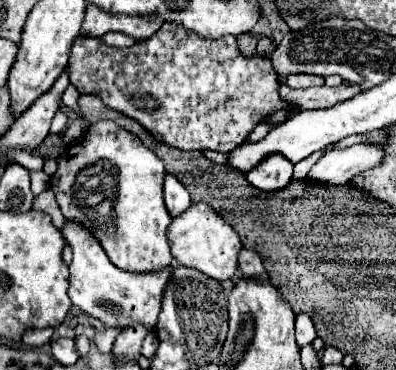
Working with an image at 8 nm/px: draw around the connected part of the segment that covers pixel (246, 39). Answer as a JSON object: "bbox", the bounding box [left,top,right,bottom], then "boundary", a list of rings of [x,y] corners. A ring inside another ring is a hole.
{"bbox":[238,34,258,56],"boundary":[[[242,34],[238,36],[238,48],[244,50],[244,54],[250,56],[250,50],[256,50],[256,44],[258,44],[258,34]]]}

